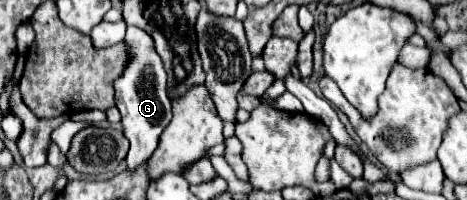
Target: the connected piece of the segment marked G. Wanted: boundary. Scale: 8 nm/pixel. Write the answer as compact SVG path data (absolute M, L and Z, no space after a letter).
M128 26L124 44L130 50L130 62L126 64L126 70L120 74L120 78L114 80L114 90L116 90L116 108L122 114L124 136L130 140L126 164L128 170L134 170L142 162L146 162L150 154L154 154L160 134L170 124L172 102L166 88L166 70L162 66L162 58L158 56L150 34L146 34L138 26Z

